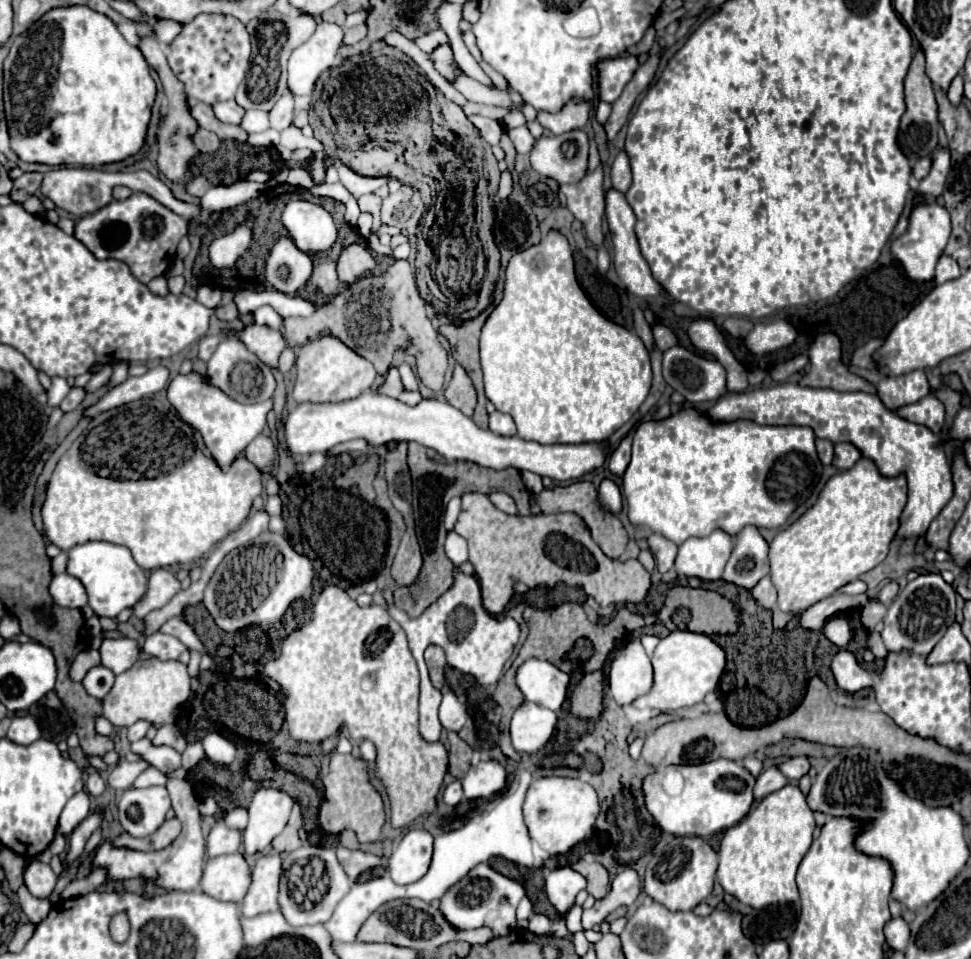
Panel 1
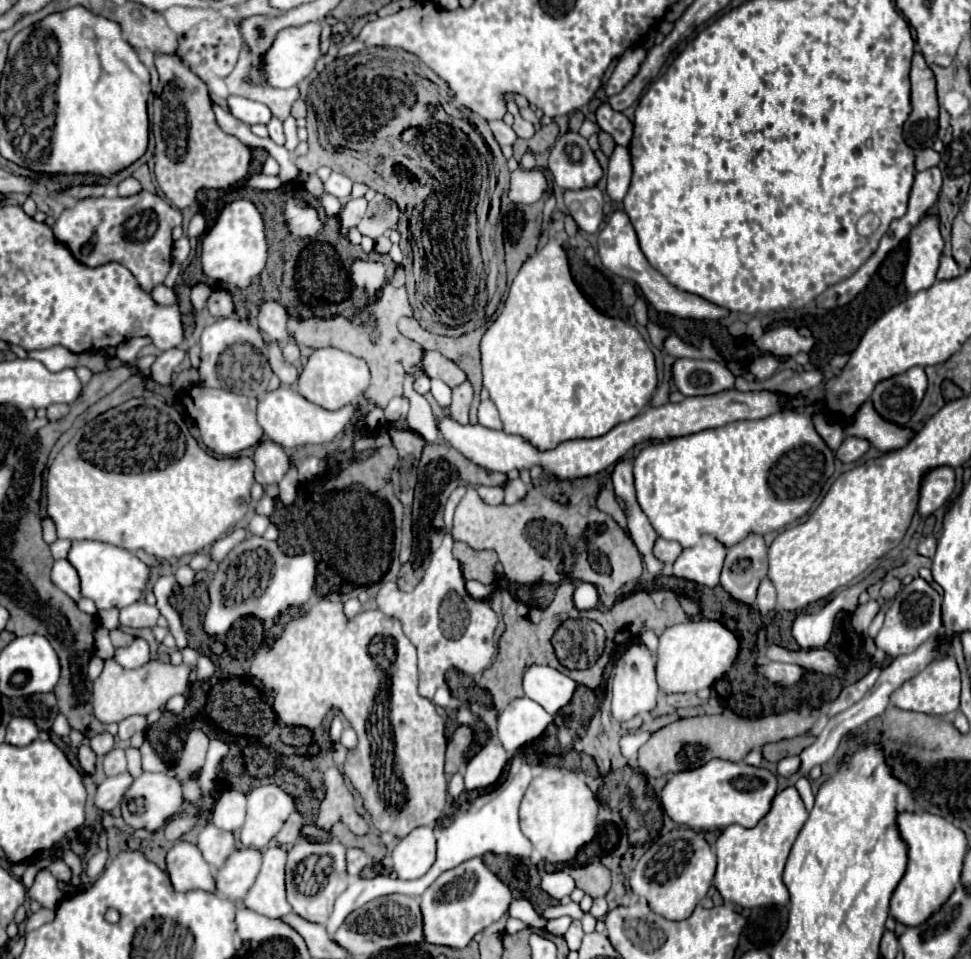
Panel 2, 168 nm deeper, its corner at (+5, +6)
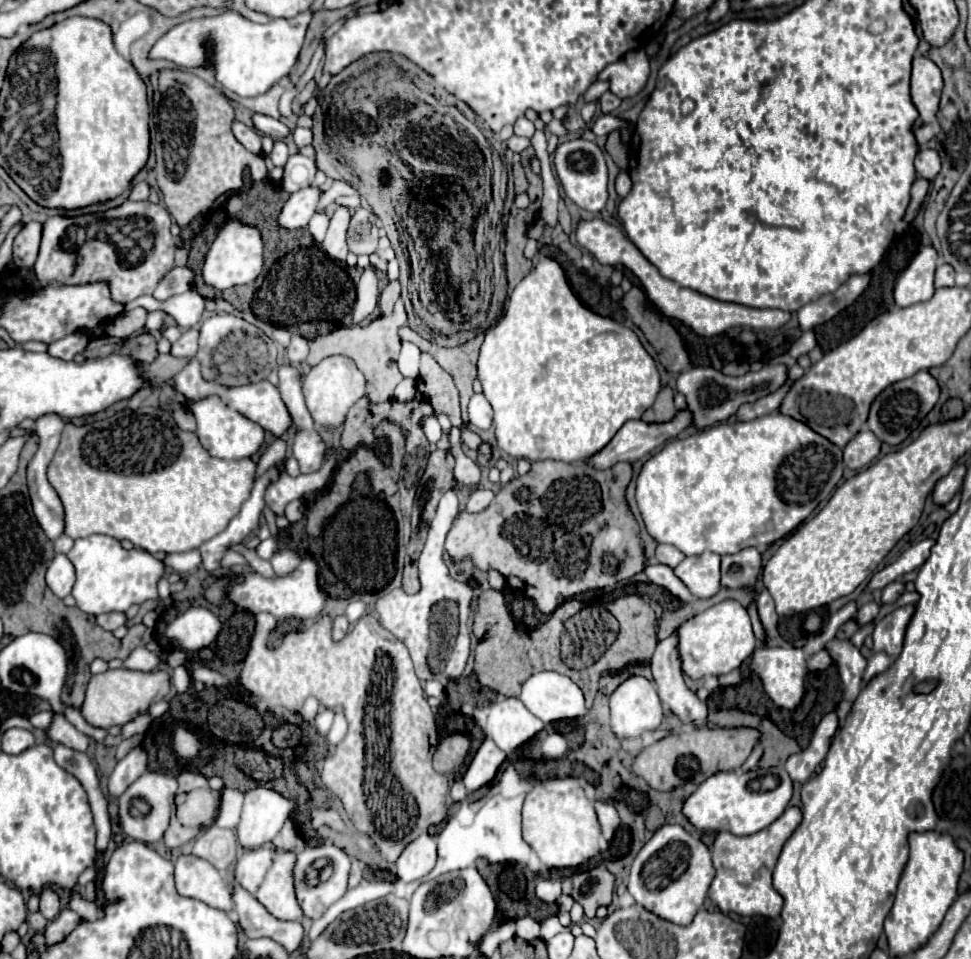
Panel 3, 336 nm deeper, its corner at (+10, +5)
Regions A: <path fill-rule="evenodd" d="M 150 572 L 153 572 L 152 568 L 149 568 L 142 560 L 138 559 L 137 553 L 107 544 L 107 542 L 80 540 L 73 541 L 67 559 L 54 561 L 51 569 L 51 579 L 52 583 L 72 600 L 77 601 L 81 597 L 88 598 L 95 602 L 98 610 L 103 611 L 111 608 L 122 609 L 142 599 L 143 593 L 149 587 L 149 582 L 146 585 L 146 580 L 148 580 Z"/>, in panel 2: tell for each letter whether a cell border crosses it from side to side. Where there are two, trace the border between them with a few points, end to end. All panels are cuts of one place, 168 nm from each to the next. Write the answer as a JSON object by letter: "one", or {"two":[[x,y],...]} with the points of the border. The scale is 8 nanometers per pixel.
{"A":{"two":[[67,558],[67,561],[77,574],[81,596]]}}

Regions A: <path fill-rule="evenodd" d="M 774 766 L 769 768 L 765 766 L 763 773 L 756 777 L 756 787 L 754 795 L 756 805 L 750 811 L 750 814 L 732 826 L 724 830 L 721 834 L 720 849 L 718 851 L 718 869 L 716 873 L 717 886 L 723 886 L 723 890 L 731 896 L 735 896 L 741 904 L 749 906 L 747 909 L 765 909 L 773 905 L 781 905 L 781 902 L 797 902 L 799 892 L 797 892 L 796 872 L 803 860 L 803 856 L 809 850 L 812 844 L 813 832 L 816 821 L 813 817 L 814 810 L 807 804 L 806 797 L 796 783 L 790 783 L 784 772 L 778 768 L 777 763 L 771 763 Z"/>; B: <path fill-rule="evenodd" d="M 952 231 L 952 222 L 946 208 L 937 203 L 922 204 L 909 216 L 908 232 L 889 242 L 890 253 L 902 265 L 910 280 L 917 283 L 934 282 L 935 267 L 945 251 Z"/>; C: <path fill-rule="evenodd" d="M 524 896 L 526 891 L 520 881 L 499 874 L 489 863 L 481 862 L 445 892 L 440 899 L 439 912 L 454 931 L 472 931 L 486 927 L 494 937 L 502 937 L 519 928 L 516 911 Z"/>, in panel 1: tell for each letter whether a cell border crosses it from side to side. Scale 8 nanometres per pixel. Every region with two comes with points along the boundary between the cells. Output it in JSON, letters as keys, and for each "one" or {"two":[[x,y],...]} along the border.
{"A":{"two":[[789,783],[768,793],[756,803]]},"B":"one","C":"one"}

